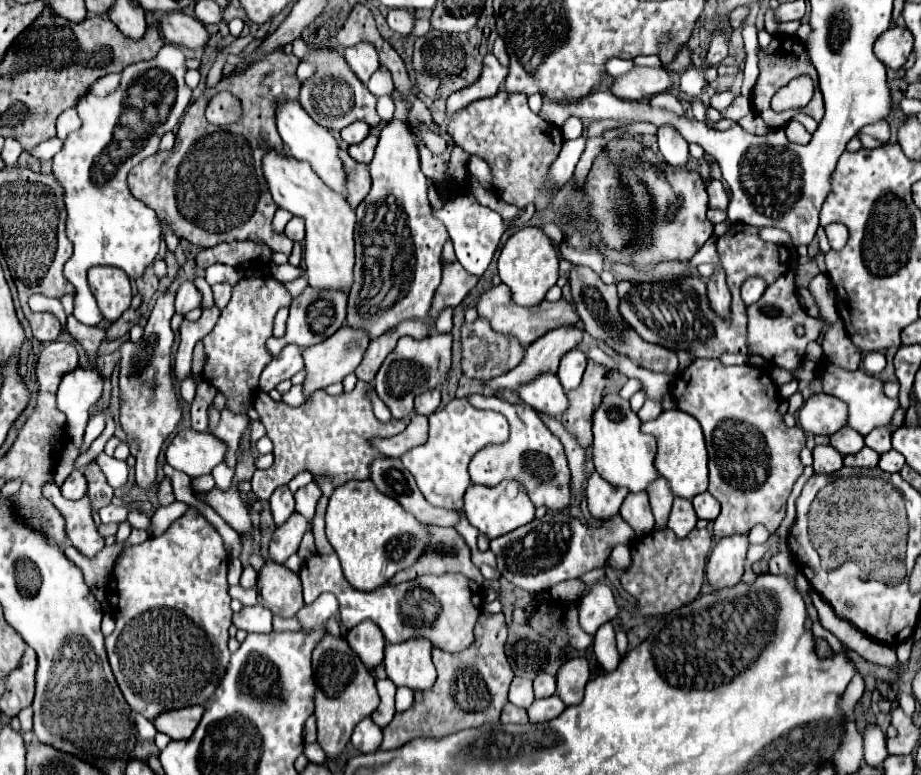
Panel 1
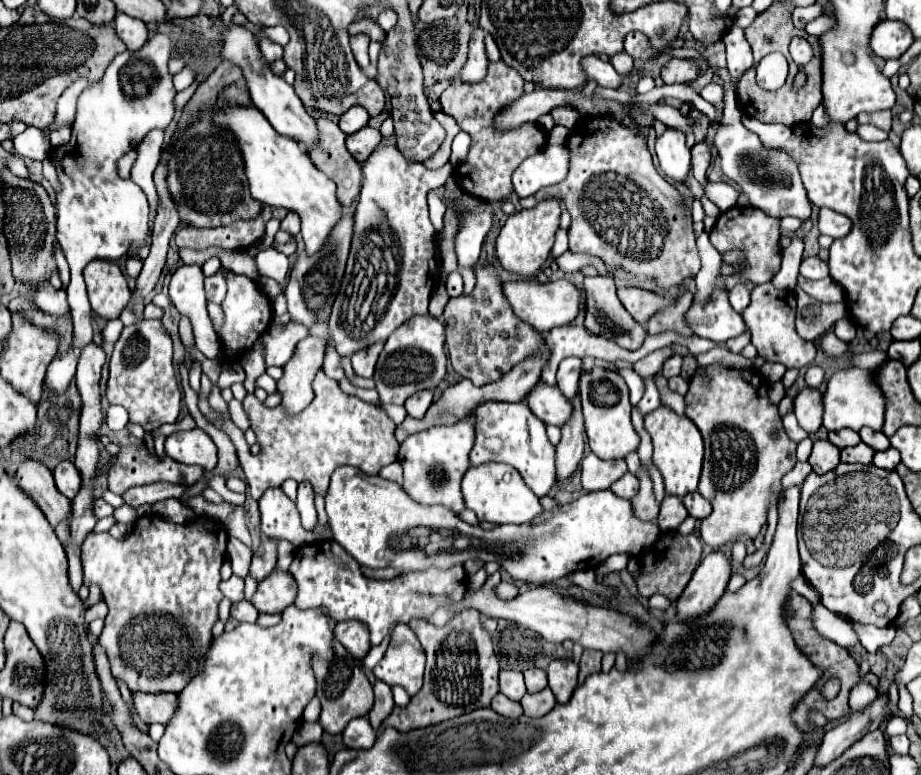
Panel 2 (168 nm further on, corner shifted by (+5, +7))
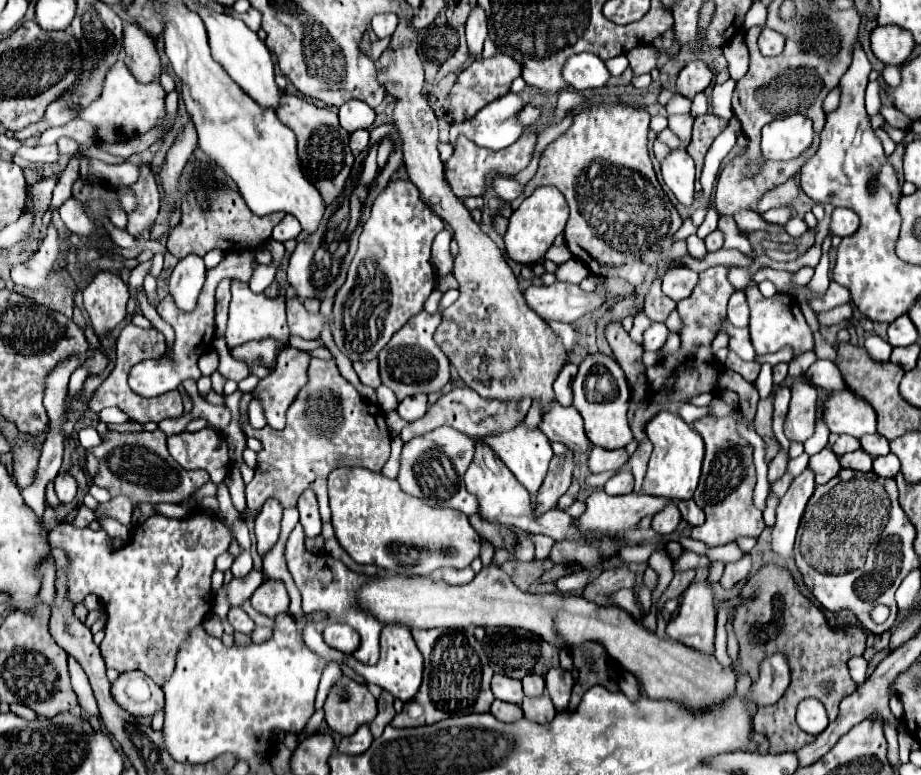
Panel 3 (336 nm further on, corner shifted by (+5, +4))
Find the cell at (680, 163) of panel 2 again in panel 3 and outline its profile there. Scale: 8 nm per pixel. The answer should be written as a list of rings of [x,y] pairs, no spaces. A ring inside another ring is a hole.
[[[671,150],[671,154],[661,162],[663,180],[669,190],[675,194],[679,204],[689,208],[693,204],[693,182],[695,182],[695,164],[685,150]]]

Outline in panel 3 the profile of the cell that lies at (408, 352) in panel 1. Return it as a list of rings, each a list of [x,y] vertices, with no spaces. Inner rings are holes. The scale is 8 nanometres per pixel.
[[[421,312],[417,318],[411,318],[393,338],[389,340],[389,346],[381,350],[379,354],[379,368],[381,368],[381,380],[385,386],[389,386],[397,400],[403,400],[405,396],[413,394],[431,394],[439,392],[449,382],[449,360],[441,352],[441,348],[435,344],[433,334],[441,322],[441,314],[427,314]]]

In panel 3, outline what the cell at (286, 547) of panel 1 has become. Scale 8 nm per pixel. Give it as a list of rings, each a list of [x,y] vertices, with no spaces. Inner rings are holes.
[[[251,570],[251,574],[247,574],[245,578],[233,578],[225,590],[227,590],[227,600],[231,604],[231,608],[241,606],[247,598],[251,598],[251,594],[255,592],[255,588],[259,588],[259,584],[263,582],[263,574],[257,570]]]

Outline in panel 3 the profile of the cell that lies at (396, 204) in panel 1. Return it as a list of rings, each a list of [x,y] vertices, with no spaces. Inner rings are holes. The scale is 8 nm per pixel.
[[[389,182],[383,194],[377,196],[371,208],[371,218],[365,222],[359,250],[349,266],[347,280],[339,288],[333,304],[333,338],[337,348],[351,360],[373,360],[381,352],[381,348],[391,340],[391,336],[415,314],[423,310],[423,304],[431,290],[435,288],[435,270],[429,264],[429,252],[433,238],[445,228],[445,222],[437,218],[421,200],[419,190],[413,182]]]

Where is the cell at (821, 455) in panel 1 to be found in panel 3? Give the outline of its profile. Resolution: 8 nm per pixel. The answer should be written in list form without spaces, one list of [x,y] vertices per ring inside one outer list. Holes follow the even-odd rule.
[[[825,448],[819,454],[811,456],[809,460],[809,468],[815,472],[815,480],[817,484],[827,484],[831,478],[835,478],[841,470],[839,466],[839,458],[833,454],[833,450]]]

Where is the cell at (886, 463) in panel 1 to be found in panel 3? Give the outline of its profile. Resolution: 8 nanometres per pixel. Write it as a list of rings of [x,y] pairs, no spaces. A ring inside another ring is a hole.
[[[887,454],[873,460],[873,472],[881,478],[895,478],[899,472],[899,458],[895,454]]]

